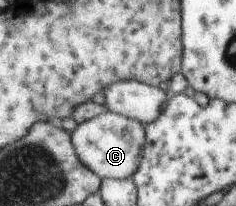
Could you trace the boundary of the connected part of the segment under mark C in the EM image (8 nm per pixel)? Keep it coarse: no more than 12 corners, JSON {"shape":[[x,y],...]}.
{"shape":[[100,113],[69,135],[94,175],[130,178],[141,163],[144,129]]}

